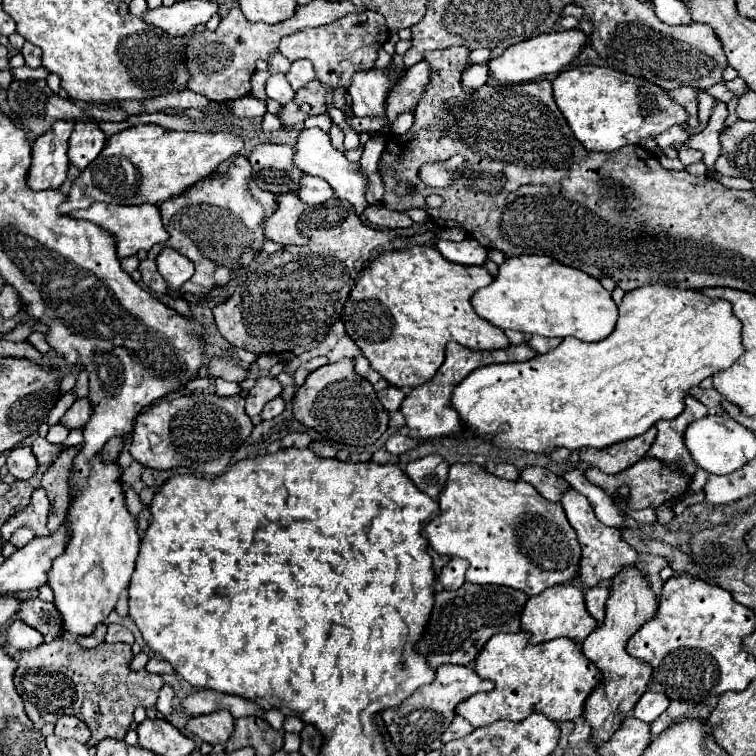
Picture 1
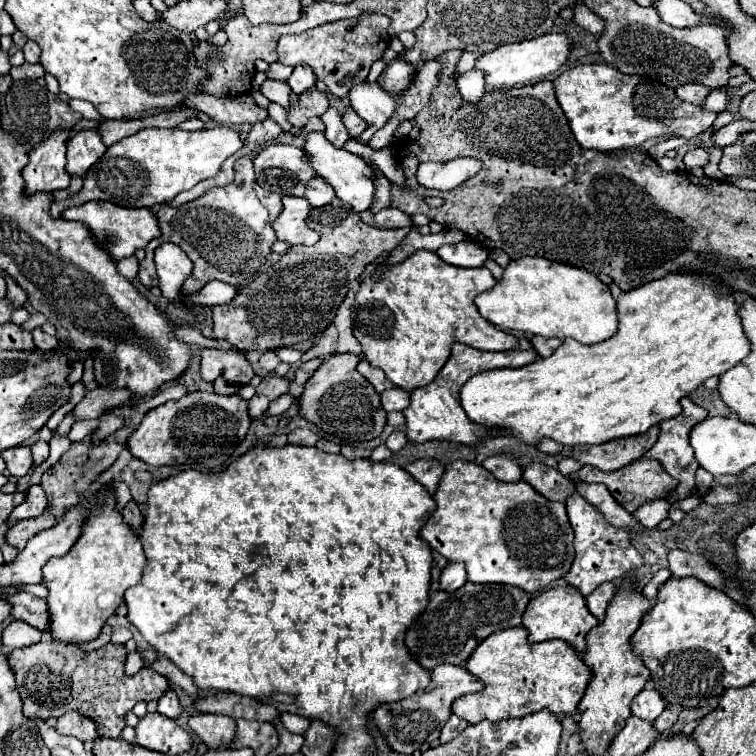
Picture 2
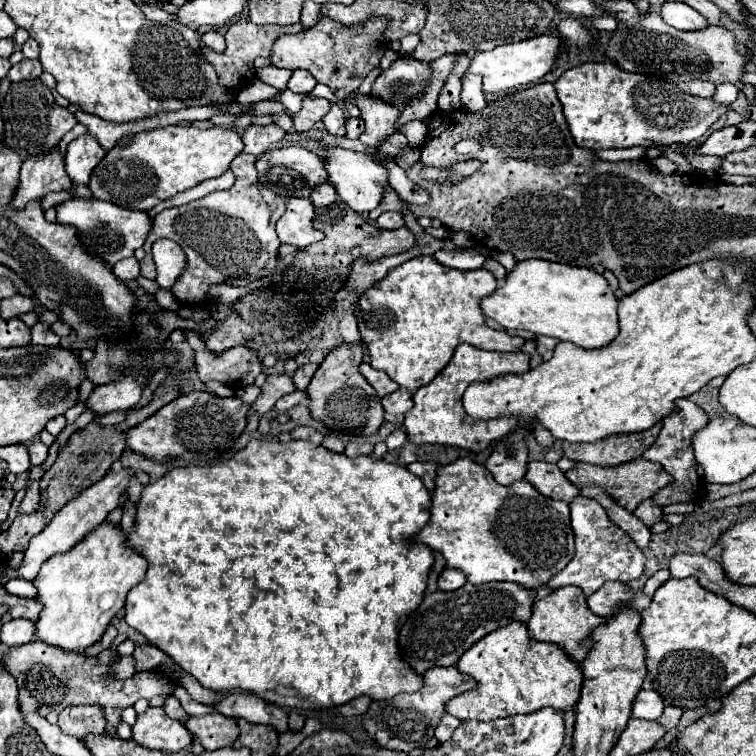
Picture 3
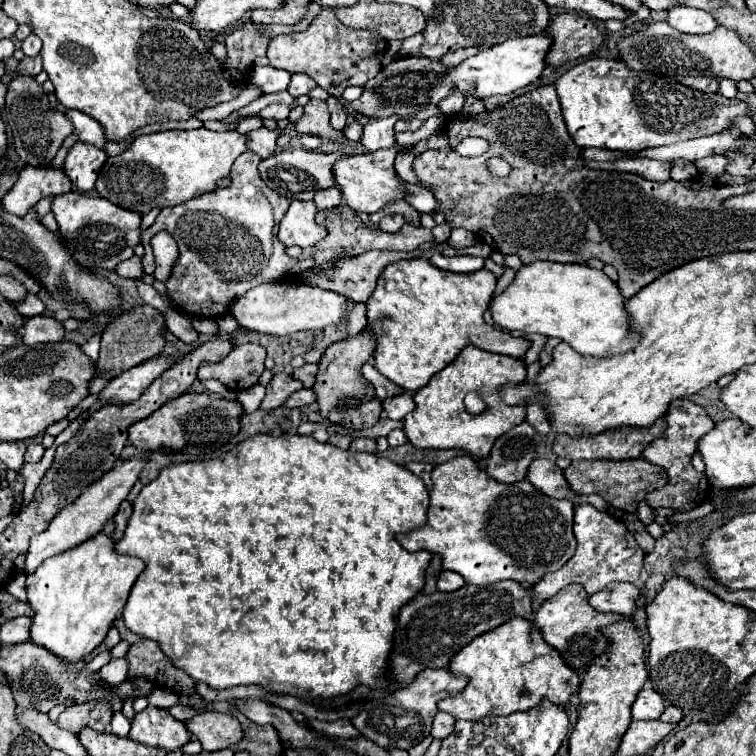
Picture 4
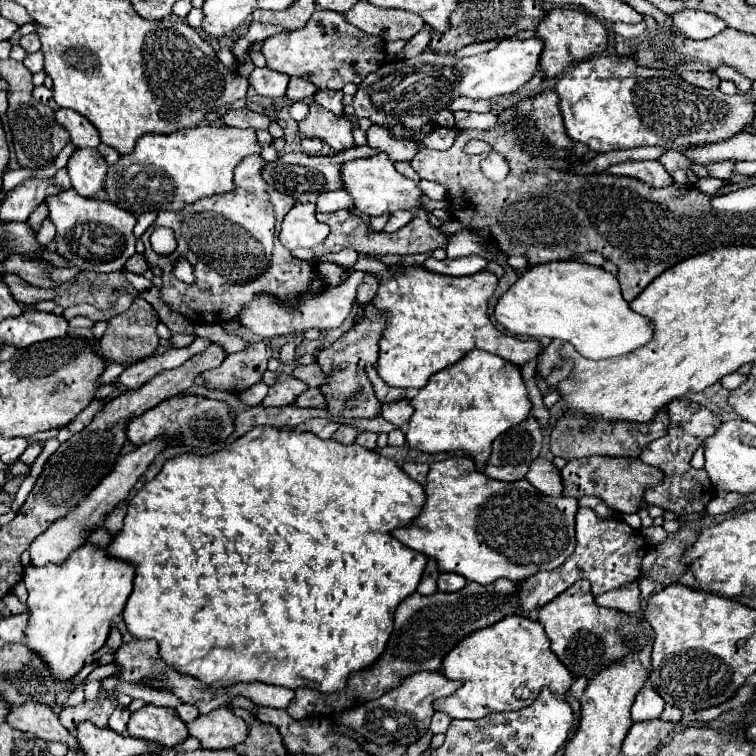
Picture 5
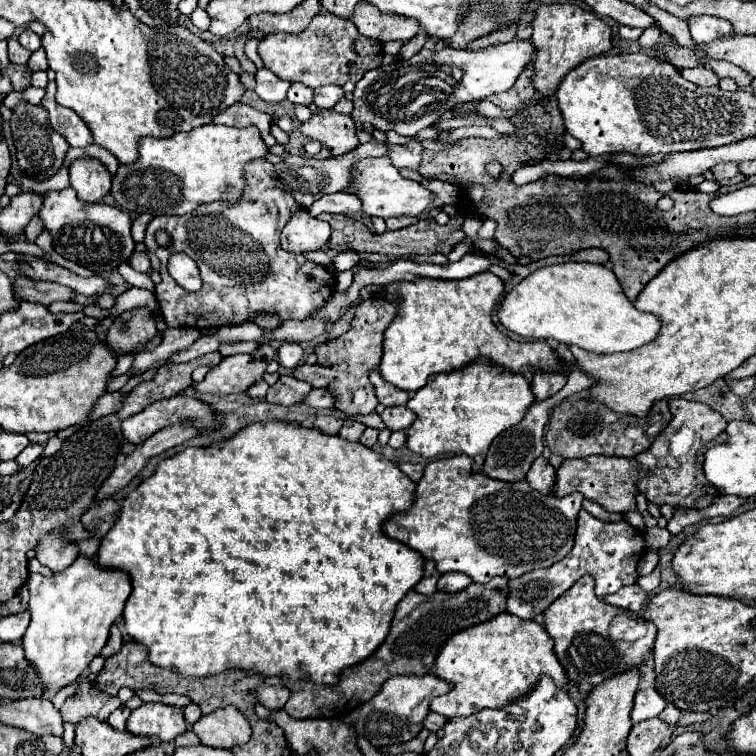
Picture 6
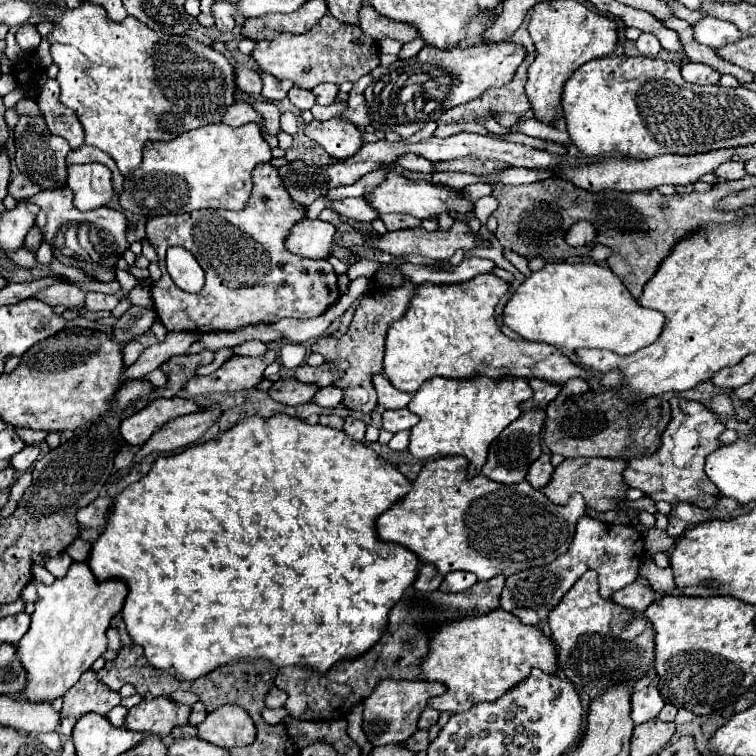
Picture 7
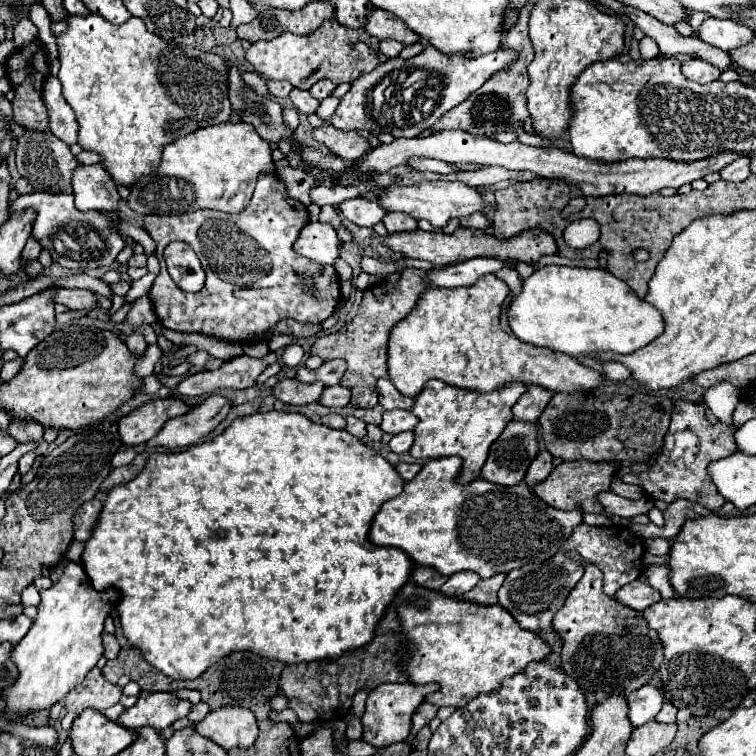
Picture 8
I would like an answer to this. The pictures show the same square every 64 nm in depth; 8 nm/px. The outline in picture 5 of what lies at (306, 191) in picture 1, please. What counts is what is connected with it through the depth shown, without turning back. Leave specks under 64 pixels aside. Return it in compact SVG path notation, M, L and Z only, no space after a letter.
M342 188L334 192L322 192L316 200L316 208L318 212L336 212L342 208L352 210L352 198Z

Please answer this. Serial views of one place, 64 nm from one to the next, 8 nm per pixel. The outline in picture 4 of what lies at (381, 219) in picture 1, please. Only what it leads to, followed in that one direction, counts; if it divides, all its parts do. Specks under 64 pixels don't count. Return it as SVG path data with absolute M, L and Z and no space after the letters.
M390 214L390 216L382 218L378 226L380 226L382 230L386 230L386 232L396 232L396 230L400 230L404 224L406 224L404 216L400 216L400 214Z

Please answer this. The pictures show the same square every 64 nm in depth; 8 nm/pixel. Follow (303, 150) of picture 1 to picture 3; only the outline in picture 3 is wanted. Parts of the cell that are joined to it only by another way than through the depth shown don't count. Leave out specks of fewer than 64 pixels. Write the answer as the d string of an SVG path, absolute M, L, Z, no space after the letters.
M324 148L322 158L324 158L328 182L336 188L340 200L344 200L358 214L370 212L378 206L384 194L384 184L388 182L388 174L386 174L386 168L372 158L372 154L352 152L344 148Z

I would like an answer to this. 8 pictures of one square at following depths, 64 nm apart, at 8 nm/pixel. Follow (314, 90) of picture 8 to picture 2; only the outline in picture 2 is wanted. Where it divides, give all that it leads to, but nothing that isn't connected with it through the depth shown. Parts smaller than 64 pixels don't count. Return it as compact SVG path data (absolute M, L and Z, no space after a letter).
M330 108L330 110L322 116L322 120L324 120L324 124L326 124L326 132L324 132L326 138L328 138L336 148L342 148L344 142L348 140L348 130L346 130L346 126L344 126L344 122L342 122L340 112L334 110L334 108Z

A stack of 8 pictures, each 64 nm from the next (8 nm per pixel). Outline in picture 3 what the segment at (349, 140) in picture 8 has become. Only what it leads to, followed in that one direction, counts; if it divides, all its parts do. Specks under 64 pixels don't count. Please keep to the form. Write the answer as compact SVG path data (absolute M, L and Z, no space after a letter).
M302 96L302 108L298 114L292 116L292 122L294 122L294 128L298 132L306 132L306 130L312 130L312 126L316 122L322 120L322 116L328 112L330 108L330 102L326 98L316 98L316 96Z

